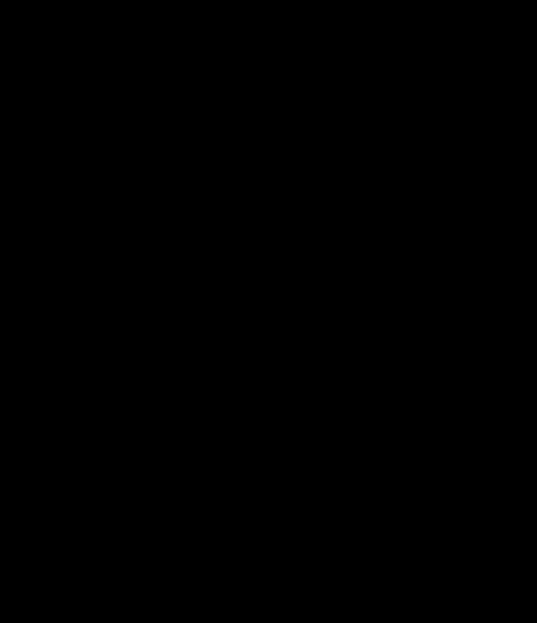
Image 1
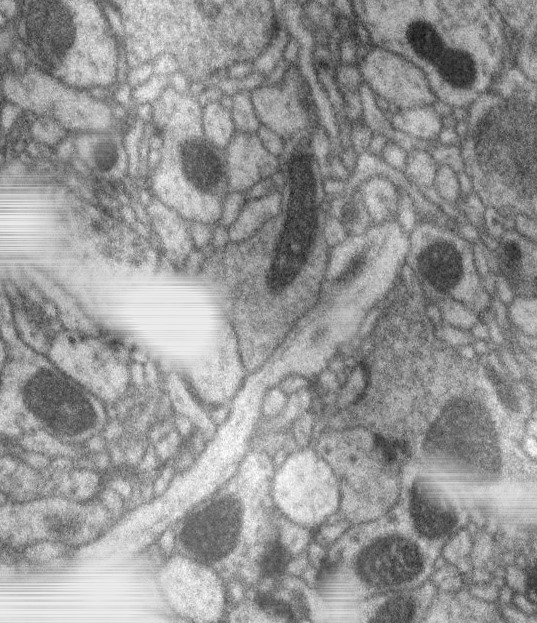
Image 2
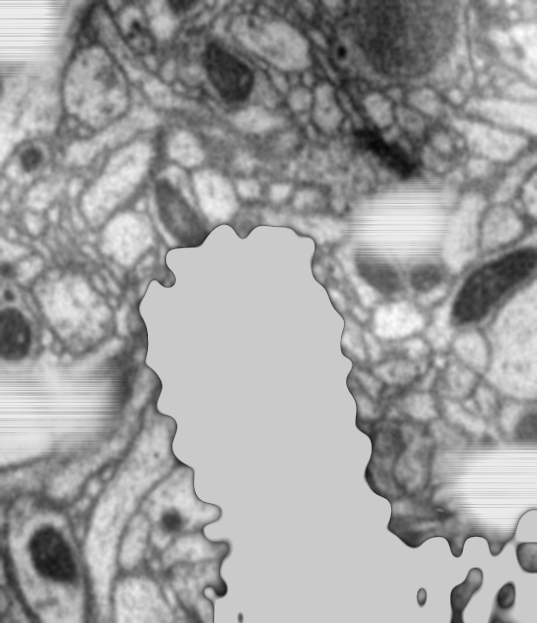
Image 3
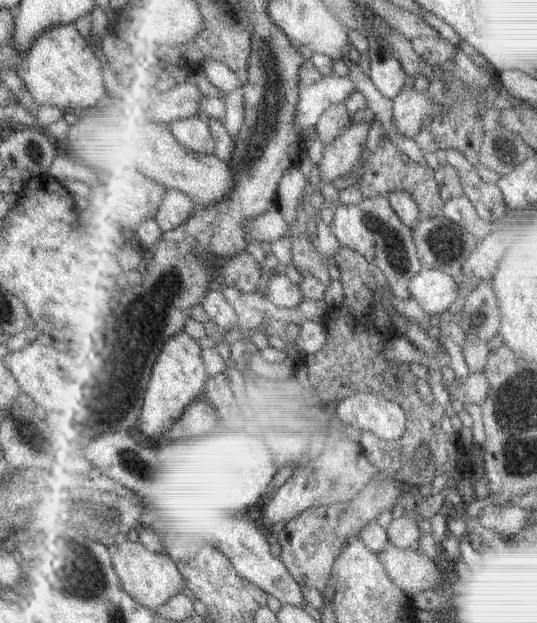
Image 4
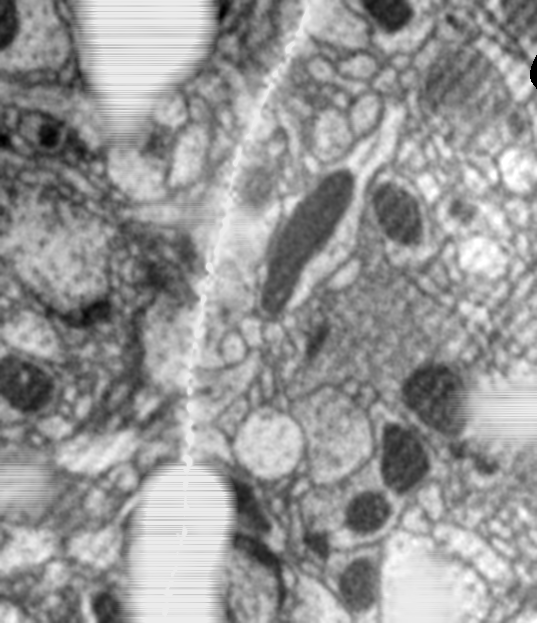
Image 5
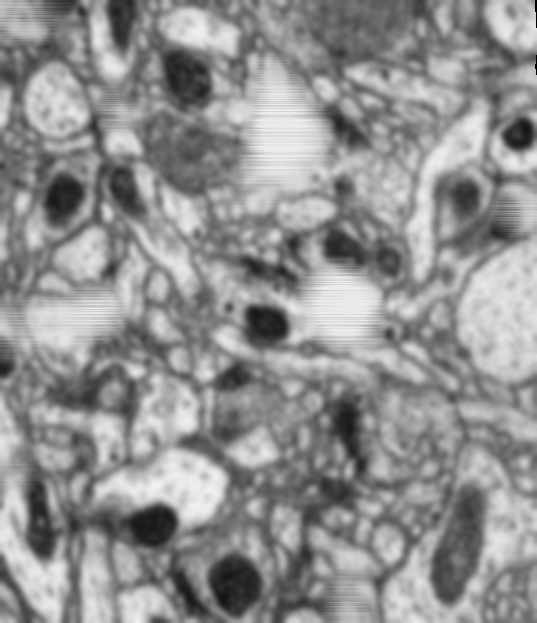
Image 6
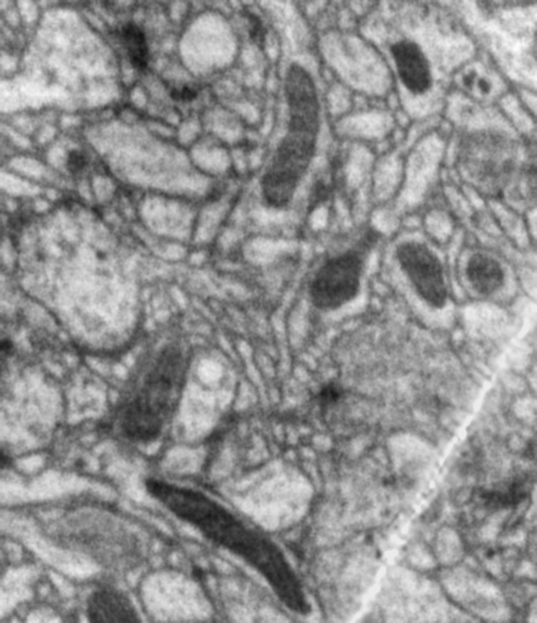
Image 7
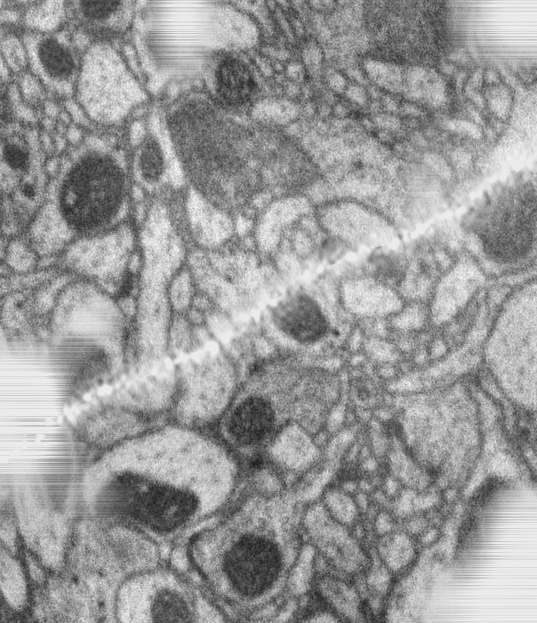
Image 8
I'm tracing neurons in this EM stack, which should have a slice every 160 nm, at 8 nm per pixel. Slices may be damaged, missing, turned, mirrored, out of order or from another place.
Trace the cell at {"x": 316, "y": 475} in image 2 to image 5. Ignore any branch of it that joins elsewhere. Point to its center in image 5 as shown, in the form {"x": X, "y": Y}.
{"x": 269, "y": 445}

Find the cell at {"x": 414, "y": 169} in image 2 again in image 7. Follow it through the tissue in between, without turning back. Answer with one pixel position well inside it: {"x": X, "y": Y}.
{"x": 388, "y": 170}

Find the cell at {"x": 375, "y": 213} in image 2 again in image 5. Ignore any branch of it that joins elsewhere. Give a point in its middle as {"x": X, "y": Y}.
{"x": 330, "y": 138}

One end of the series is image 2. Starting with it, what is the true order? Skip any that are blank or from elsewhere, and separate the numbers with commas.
2, 5, 7, 4, 3, 6, 8

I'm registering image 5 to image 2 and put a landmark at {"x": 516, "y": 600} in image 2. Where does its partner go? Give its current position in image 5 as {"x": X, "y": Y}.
{"x": 497, "y": 543}

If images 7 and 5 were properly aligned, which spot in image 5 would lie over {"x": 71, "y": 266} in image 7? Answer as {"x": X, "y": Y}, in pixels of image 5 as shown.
{"x": 36, "y": 238}

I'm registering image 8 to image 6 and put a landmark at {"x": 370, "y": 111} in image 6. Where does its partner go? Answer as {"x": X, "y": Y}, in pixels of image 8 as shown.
{"x": 413, "y": 125}

